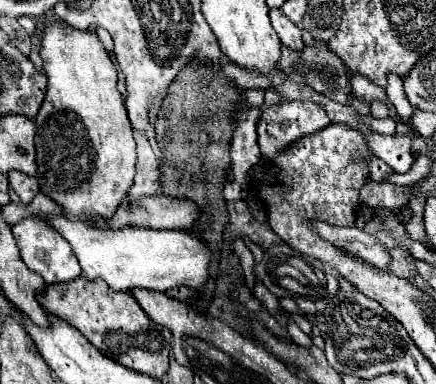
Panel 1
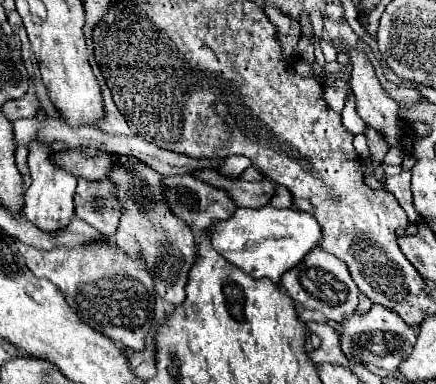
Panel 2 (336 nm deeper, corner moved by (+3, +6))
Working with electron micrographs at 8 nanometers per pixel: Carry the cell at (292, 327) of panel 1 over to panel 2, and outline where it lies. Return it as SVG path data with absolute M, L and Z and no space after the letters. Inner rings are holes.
M237 208L229 220L211 224L209 238L213 248L227 262L231 262L251 278L269 278L273 284L279 284L281 274L299 264L305 254L309 254L319 244L321 226L311 214L291 208Z

